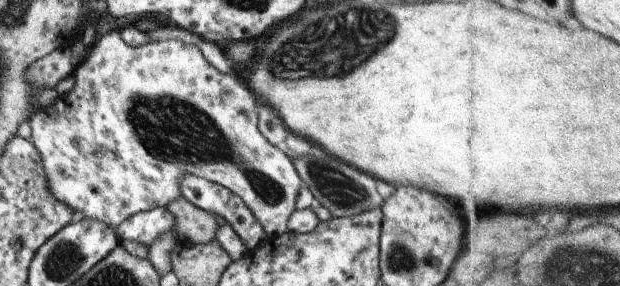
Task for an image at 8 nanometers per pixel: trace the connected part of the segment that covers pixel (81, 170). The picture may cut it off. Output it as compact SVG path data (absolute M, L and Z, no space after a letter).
M98 19L90 24L95 30L93 41L85 47L85 54L81 61L73 68L75 80L72 90L58 97L54 102L40 108L29 118L28 124L32 132L29 143L35 146L43 162L43 169L47 180L47 187L56 200L70 206L71 209L81 212L81 218L96 219L106 223L112 230L116 230L118 223L137 212L146 212L155 208L164 207L168 202L181 196L179 189L180 179L184 175L192 175L223 186L238 195L244 206L250 210L255 219L261 224L267 236L279 235L287 231L288 217L294 211L294 200L298 190L302 188L301 178L289 159L289 156L271 145L259 133L256 123L258 100L257 96L248 88L244 76L227 75L216 70L204 57L196 45L184 43L174 39L159 40L146 43L135 48L128 46L119 35L119 30L107 23L106 19Z

